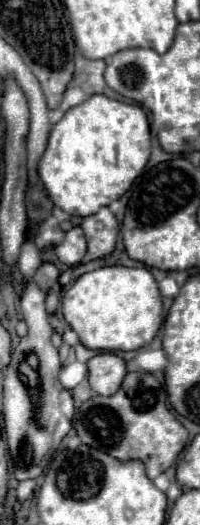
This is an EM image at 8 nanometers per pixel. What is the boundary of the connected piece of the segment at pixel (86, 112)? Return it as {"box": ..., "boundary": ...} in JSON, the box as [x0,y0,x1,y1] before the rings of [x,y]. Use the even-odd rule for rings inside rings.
{"box":[39,95,151,217],"boundary":[[[91,95],[55,123],[39,161],[39,179],[55,207],[71,217],[87,217],[117,201],[131,187],[147,165],[149,153],[151,137],[145,111],[105,95]]]}

